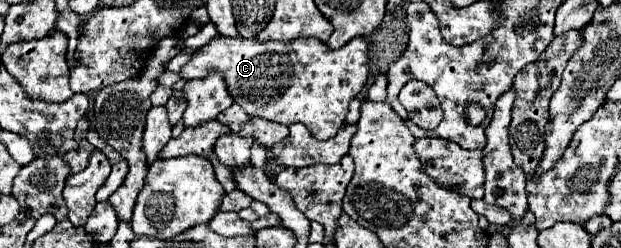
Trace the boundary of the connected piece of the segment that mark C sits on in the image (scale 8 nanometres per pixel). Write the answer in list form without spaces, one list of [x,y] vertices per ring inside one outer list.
[[[217,36],[193,52],[179,76],[183,80],[193,80],[203,78],[209,72],[223,74],[233,100],[249,116],[259,116],[285,126],[301,122],[317,140],[327,140],[343,128],[349,102],[367,84],[367,40],[353,38],[343,48],[331,50],[325,42],[315,38],[299,38],[293,42],[271,40],[261,44],[253,38]]]

